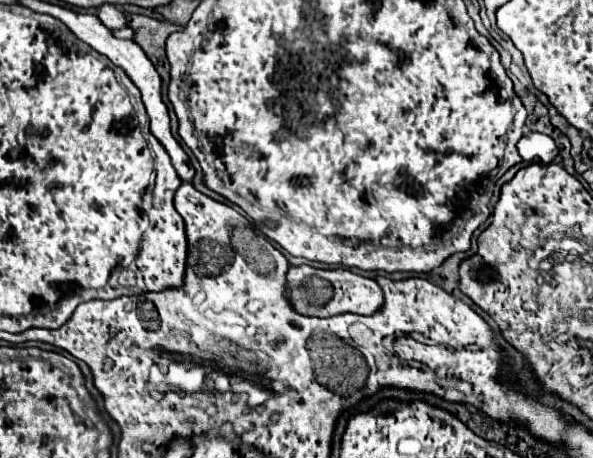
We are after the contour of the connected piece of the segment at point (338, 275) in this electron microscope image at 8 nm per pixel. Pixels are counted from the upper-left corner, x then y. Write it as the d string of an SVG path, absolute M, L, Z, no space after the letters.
M290 265L286 271L286 297L300 315L330 317L338 313L372 315L382 305L382 291L376 281L356 275L348 269L316 269L310 265Z

